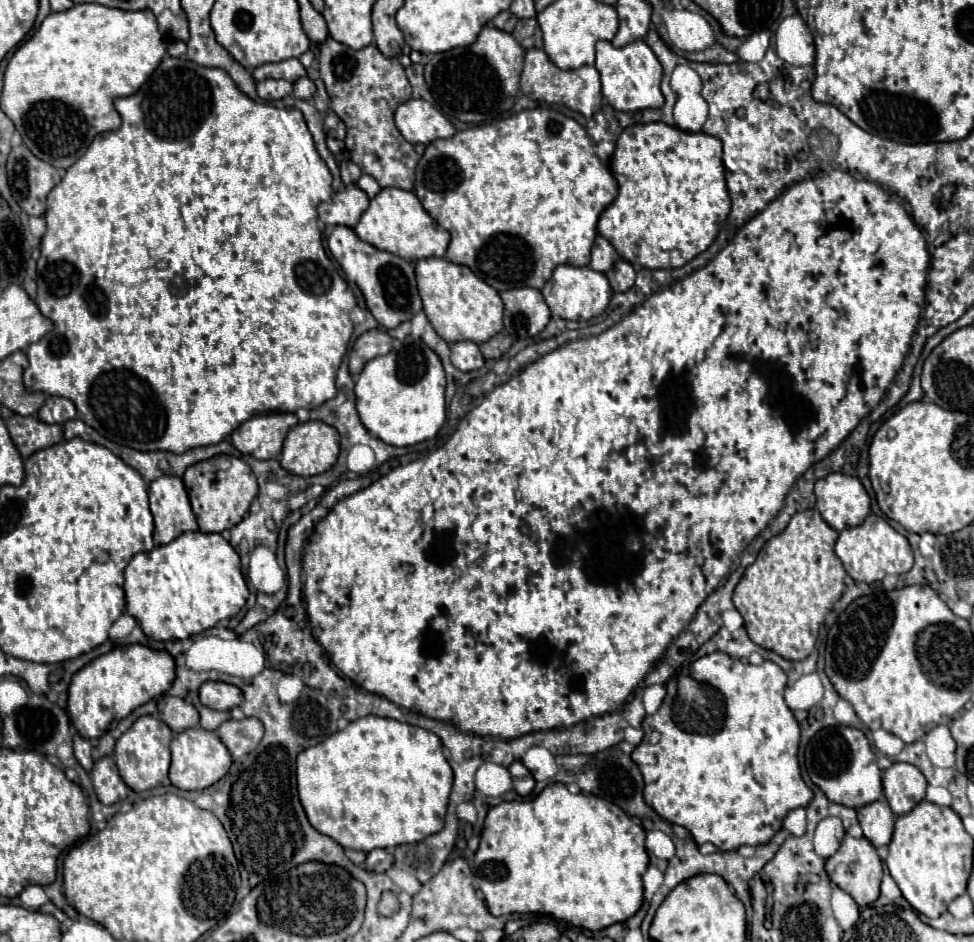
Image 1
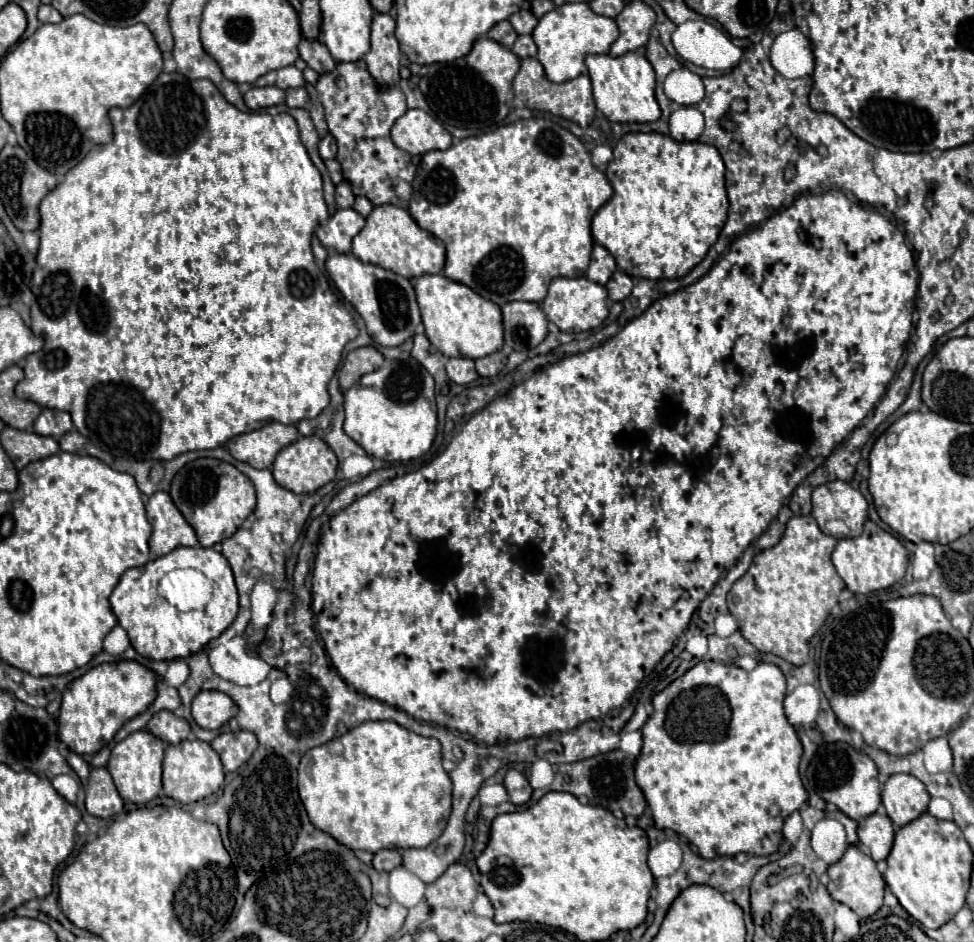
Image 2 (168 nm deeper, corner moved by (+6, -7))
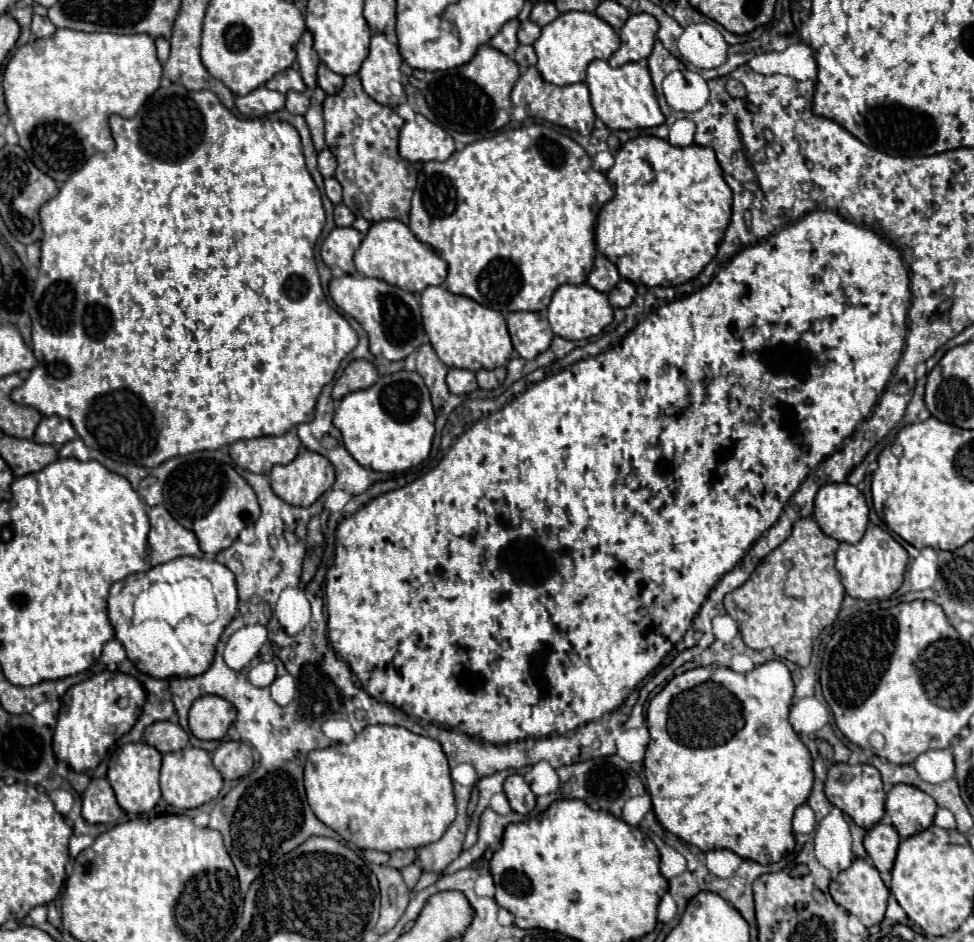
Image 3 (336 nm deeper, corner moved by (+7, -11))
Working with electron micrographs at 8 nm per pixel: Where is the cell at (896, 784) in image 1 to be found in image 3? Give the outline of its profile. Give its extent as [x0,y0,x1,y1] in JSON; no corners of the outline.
[885,783,937,839]

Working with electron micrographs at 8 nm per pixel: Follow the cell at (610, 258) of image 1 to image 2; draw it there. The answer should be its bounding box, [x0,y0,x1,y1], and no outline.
[586,245,616,285]

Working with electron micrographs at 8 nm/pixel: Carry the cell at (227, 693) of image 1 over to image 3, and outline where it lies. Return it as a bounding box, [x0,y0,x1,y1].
[189,695,235,739]

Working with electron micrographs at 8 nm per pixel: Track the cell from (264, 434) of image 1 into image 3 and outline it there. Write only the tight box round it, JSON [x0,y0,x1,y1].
[229,431,301,473]

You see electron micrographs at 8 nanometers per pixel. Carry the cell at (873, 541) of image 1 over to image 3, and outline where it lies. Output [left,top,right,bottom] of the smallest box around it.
[837,525,907,599]

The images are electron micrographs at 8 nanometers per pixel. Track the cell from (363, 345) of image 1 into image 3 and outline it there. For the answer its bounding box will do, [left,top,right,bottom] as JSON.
[333,359,379,401]

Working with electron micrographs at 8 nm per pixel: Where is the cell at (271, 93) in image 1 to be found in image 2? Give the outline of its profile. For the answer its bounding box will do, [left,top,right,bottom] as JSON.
[244,87,286,111]

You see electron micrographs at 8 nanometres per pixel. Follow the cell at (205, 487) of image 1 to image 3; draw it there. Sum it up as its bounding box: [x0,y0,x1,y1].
[163,459,259,555]

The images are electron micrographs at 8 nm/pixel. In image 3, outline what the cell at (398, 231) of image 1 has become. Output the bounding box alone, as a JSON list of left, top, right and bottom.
[355,219,447,293]

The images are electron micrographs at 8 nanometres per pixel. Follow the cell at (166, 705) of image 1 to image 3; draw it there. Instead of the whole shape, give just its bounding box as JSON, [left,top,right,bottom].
[145,721,189,753]

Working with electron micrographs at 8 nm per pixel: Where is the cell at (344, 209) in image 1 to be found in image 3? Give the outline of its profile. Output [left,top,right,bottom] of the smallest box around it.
[321,227,363,273]

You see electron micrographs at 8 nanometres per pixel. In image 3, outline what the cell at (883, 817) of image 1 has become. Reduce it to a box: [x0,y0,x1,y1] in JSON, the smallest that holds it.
[863,823,901,873]

